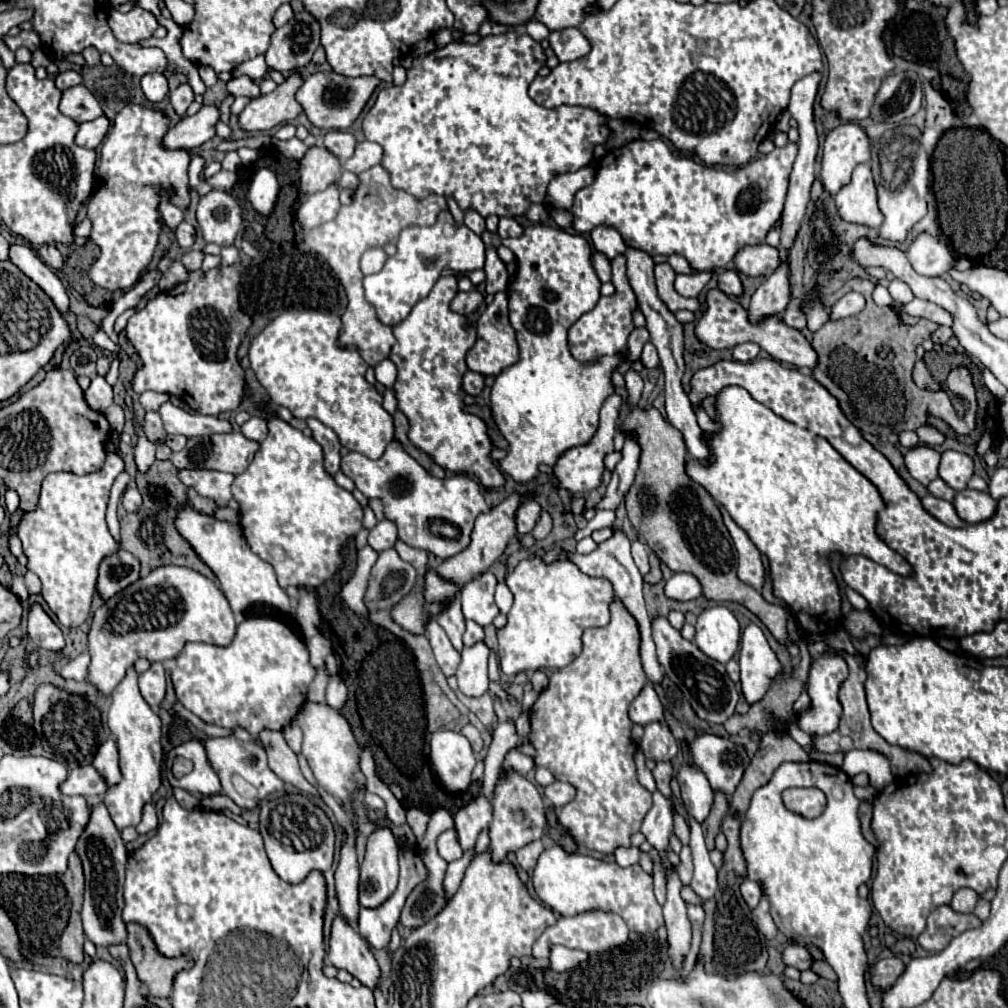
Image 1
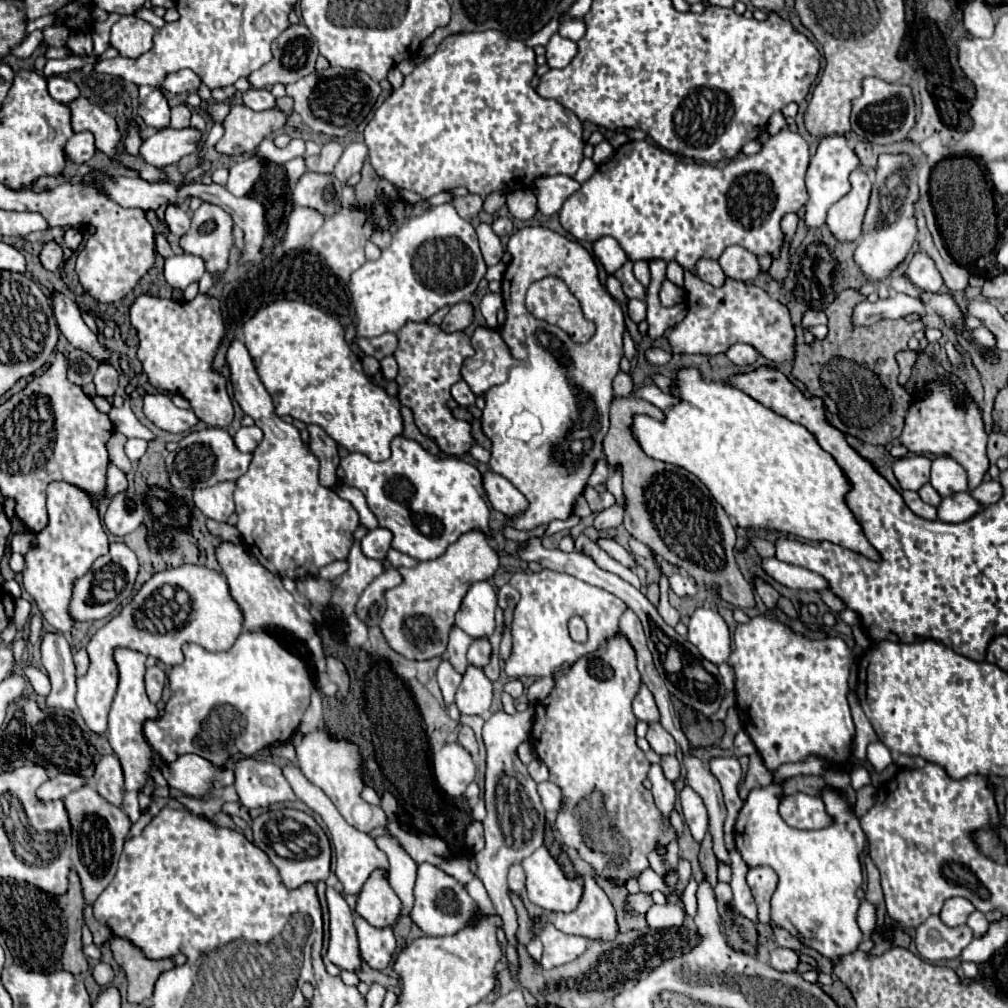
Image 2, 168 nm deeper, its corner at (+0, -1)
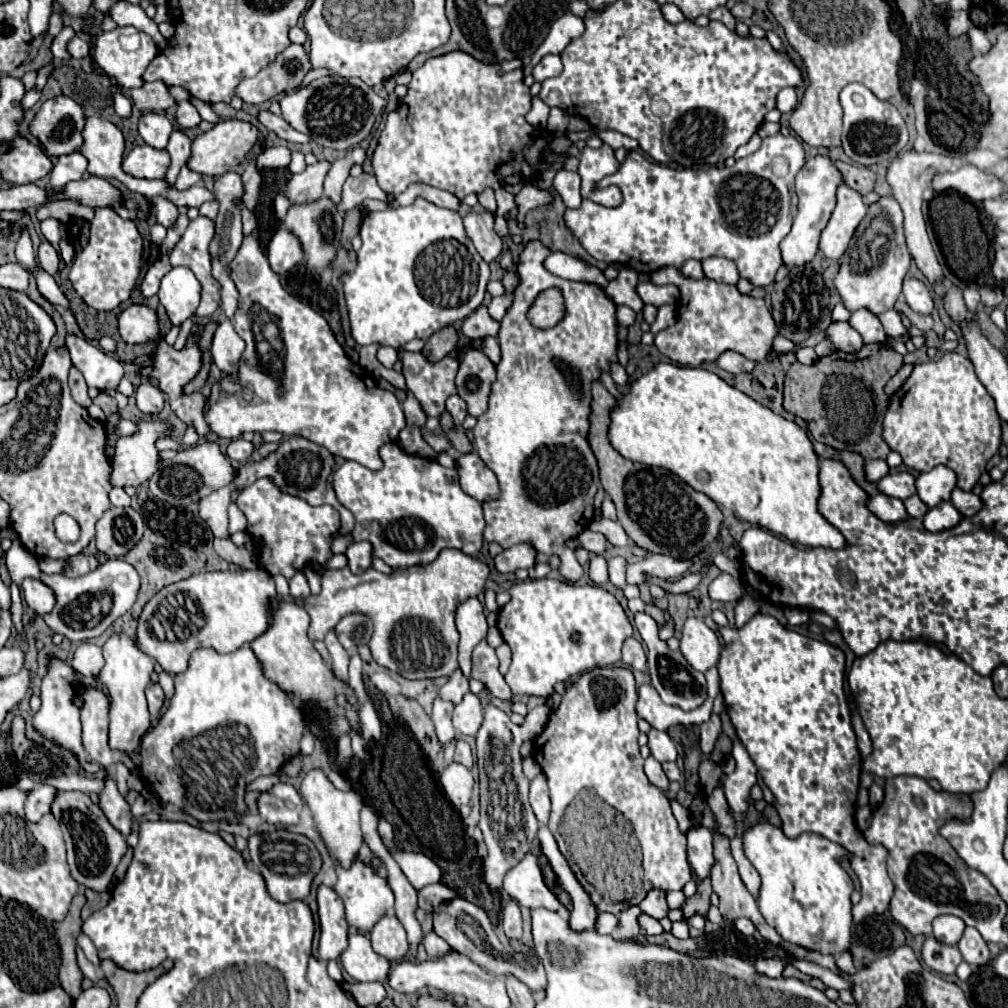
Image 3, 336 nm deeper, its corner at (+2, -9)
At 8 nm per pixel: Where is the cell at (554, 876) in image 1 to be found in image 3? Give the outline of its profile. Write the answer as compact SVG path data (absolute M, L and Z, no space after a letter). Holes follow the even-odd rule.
M528 853L518 865L514 865L502 883L502 893L512 897L520 907L544 907L550 911L562 911L564 907L554 897L554 893L546 887L538 861L532 853Z

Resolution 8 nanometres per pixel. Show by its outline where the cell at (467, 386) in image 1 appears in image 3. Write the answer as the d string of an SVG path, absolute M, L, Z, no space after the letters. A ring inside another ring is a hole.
M452 395L452 397L448 397L448 399L446 399L446 411L452 415L454 425L462 425L462 421L464 421L464 419L466 419L466 415L468 415L464 399L462 399L462 397L458 397L458 395Z

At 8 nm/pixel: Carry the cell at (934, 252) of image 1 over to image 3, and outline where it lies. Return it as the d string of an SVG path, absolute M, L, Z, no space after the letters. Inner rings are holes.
M904 279L904 287L902 287L902 293L906 297L906 303L910 305L912 311L920 313L920 315L930 315L932 309L934 309L934 303L932 303L932 293L928 291L928 287L918 281L918 279Z

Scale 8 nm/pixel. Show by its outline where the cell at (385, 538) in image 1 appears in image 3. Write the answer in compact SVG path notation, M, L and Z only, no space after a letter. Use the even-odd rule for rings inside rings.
M364 541L350 543L344 555L348 559L348 569L352 573L362 573L362 571L370 569L370 563L372 563L372 545L364 543Z

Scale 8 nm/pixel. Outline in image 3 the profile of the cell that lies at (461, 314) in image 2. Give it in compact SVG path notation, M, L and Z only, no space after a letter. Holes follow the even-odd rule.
M448 325L448 327L440 329L438 333L434 333L426 341L422 353L430 361L440 361L440 359L444 359L448 353L452 353L456 349L456 343L458 343L458 331L452 325Z

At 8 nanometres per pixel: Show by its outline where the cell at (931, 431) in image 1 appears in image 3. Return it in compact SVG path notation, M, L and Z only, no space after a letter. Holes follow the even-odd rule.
M946 353L936 361L926 361L914 365L906 383L890 397L888 411L882 423L884 441L902 455L902 463L918 473L930 471L936 465L946 465L958 475L958 487L962 491L972 491L980 475L986 471L988 459L998 453L1000 447L1000 417L988 395L986 387L974 373L968 357Z

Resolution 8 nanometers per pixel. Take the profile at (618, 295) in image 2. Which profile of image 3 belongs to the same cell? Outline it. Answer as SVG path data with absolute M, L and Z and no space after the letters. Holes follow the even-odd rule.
M618 307L618 325L630 327L636 321L636 313L630 307Z

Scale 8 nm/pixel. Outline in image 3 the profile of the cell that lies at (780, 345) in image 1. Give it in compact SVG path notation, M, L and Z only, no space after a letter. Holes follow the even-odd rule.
M662 267L660 271L654 271L650 281L654 285L672 283L680 289L676 325L668 329L670 333L664 329L656 335L658 351L674 363L700 367L702 363L716 361L728 349L744 355L746 359L764 361L772 351L772 339L778 331L764 299L740 295L734 285L712 283L710 279L684 279L676 267Z

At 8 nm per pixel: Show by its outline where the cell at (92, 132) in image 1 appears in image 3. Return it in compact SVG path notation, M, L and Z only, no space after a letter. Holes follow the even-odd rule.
M82 153L60 157L50 171L50 191L52 193L62 193L66 183L78 181L78 179L84 177L86 167L88 167L88 161L84 159Z

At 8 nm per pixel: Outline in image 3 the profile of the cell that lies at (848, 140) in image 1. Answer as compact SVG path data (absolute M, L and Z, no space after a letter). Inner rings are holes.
M816 155L804 163L804 167L796 175L796 195L798 195L798 213L794 217L794 225L790 233L780 243L780 255L782 265L786 267L798 267L806 265L814 259L818 251L818 239L822 229L826 227L832 207L836 205L836 187L842 183L840 171L834 167L834 163L828 157Z

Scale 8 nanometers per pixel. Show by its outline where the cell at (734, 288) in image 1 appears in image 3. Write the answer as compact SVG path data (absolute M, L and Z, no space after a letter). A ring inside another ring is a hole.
M696 259L684 261L684 265L682 265L678 271L680 271L684 277L692 277L692 279L702 279L702 277L704 277L702 265L700 265L700 261L696 261Z

